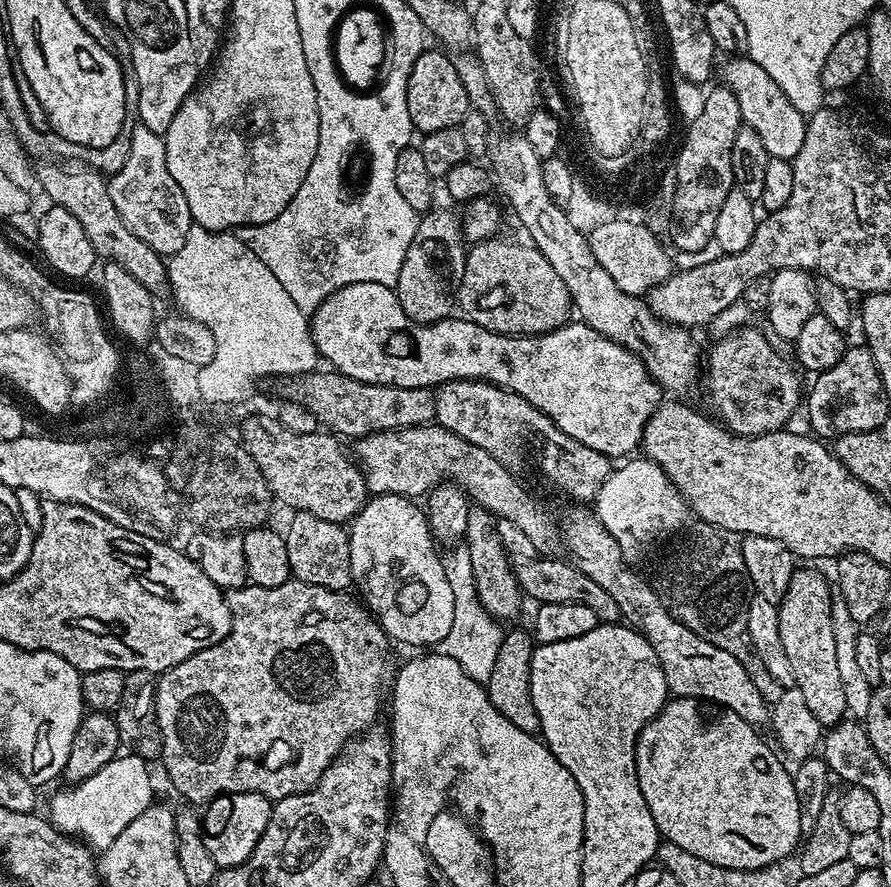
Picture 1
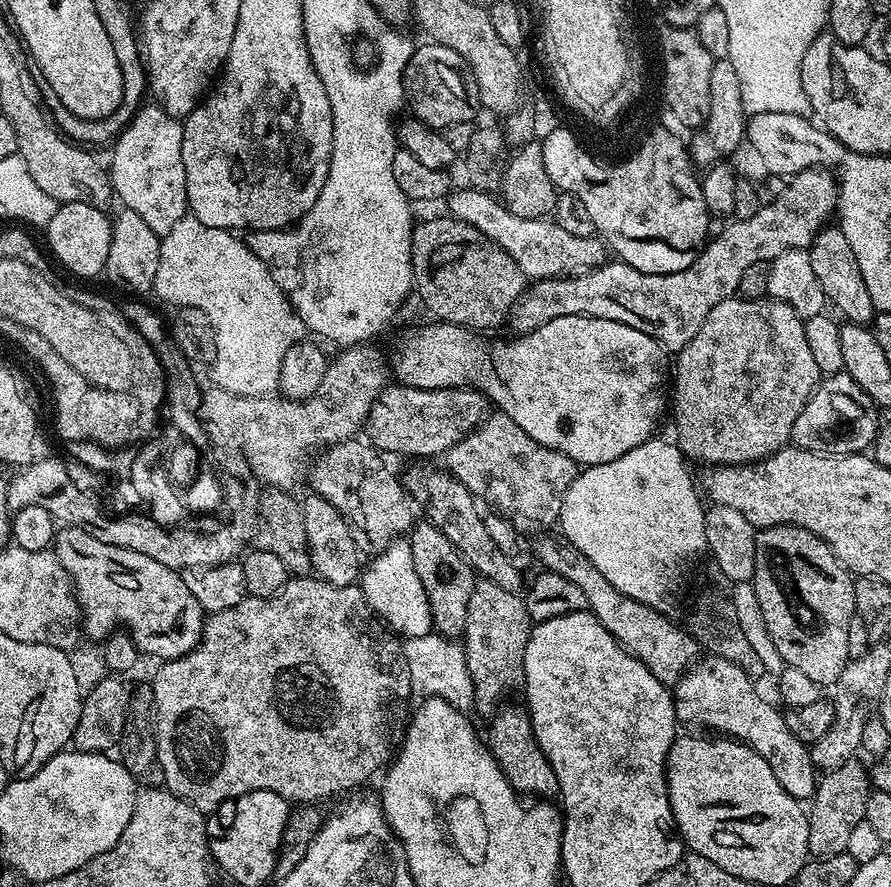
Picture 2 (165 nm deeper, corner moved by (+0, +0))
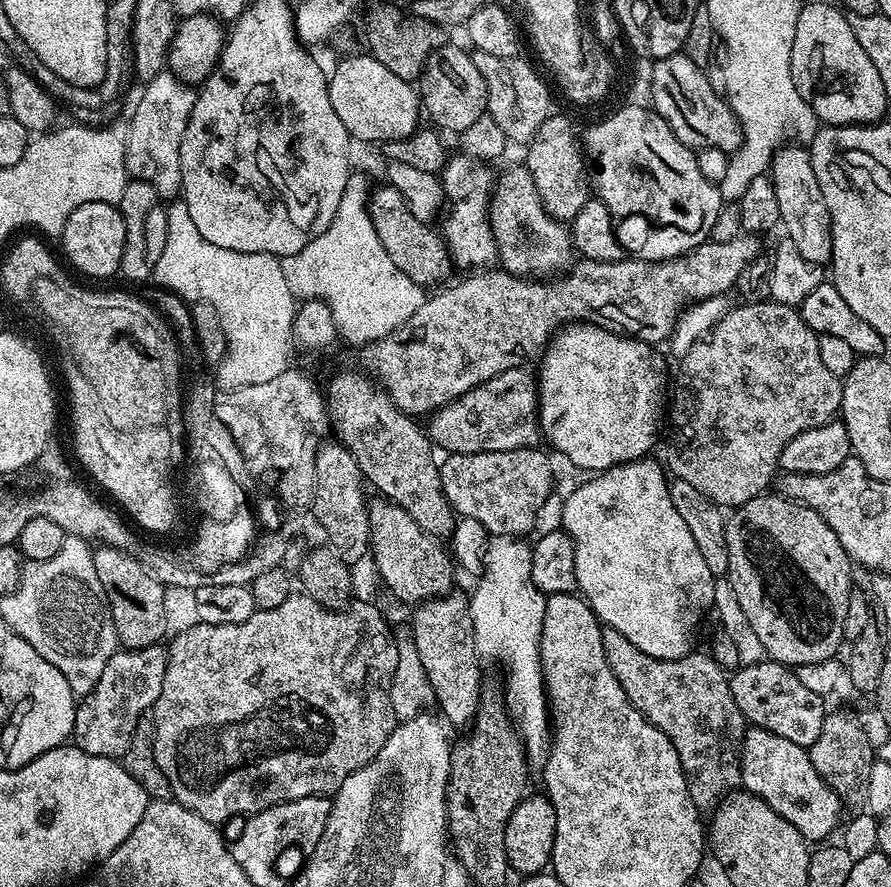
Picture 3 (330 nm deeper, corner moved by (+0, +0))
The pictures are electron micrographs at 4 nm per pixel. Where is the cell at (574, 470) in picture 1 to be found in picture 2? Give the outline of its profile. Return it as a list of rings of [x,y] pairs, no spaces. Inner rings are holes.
[[[499,410],[485,415],[479,426],[466,434],[466,438],[450,446],[450,450],[442,457],[442,464],[454,478],[458,478],[458,482],[462,482],[462,486],[466,486],[466,490],[472,492],[473,497],[480,499],[481,496],[486,503],[493,504],[491,507],[497,513],[508,518],[517,516],[528,524],[555,525],[559,521],[566,490],[570,490],[578,471],[576,461],[558,450],[550,450],[534,442],[534,438],[530,438],[530,434],[526,434],[526,430],[518,426],[518,422],[514,422],[505,412]]]

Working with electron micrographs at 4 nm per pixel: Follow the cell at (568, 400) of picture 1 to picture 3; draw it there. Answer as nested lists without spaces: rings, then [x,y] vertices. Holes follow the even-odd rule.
[[[573,322],[561,327],[539,361],[538,415],[543,439],[549,440],[574,467],[585,468],[588,474],[645,459],[656,444],[656,427],[663,416],[665,419],[666,389],[670,384],[670,372],[668,376],[664,360],[656,352],[646,341],[634,340],[596,322]]]

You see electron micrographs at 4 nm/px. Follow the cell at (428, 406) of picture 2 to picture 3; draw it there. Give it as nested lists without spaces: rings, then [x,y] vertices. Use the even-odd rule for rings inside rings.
[[[521,366],[506,370],[437,408],[426,420],[429,441],[437,449],[445,448],[443,451],[448,454],[505,452],[537,447],[542,440],[538,415],[538,380],[526,369]]]

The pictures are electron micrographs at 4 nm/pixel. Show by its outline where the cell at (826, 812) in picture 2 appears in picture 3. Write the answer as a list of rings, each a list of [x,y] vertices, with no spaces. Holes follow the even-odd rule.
[[[829,711],[822,722],[822,734],[808,748],[814,770],[836,791],[845,809],[860,810],[867,805],[870,790],[870,770],[874,763],[874,744],[864,729],[864,724],[848,712]]]

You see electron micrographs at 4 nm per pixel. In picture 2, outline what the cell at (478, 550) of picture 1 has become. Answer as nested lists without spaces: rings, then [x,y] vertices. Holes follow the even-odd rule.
[[[477,579],[474,594],[470,594],[470,606],[466,606],[466,626],[462,633],[464,657],[474,682],[477,709],[495,709],[507,692],[515,688],[517,691],[523,685],[526,642],[532,633],[533,623],[517,593],[502,590],[502,586],[489,580]]]

